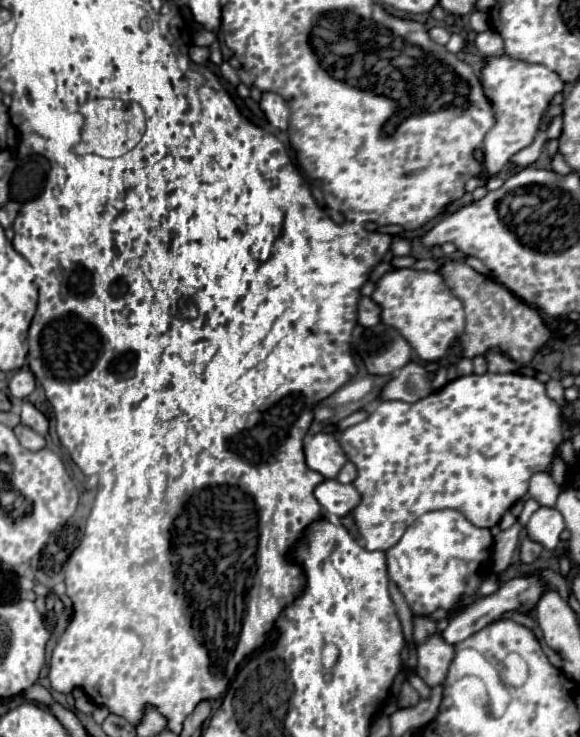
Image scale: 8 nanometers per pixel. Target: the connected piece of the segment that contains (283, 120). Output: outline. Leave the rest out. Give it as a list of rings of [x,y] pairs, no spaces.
[[[262,93],[262,99],[260,99],[260,109],[264,111],[266,119],[278,127],[278,129],[286,129],[288,127],[288,105],[286,101],[276,95],[276,93]]]

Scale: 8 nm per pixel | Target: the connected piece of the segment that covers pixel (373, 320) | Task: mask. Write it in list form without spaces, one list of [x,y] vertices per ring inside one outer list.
[[[362,297],[358,305],[358,323],[364,327],[374,327],[380,323],[380,305],[372,301],[372,297]]]

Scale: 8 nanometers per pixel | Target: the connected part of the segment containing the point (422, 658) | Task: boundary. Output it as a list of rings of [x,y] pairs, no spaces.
[[[434,633],[424,643],[418,645],[416,673],[426,681],[428,687],[436,687],[444,683],[452,659],[454,647],[444,641],[442,633]]]

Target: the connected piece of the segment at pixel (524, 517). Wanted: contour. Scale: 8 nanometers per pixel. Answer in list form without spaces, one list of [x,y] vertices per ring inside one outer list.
[[[526,499],[526,501],[524,501],[524,509],[522,509],[522,513],[520,513],[518,521],[520,521],[522,525],[526,525],[526,523],[528,523],[528,519],[530,519],[530,515],[532,515],[538,507],[540,507],[540,503],[538,503],[536,499]]]

